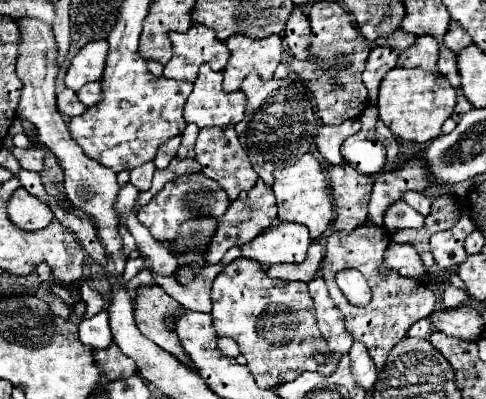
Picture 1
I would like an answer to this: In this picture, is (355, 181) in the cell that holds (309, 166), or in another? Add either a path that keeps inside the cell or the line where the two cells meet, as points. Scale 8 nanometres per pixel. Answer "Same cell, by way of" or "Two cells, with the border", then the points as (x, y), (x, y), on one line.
Two cells, with the border (326, 171), (326, 179), (328, 179), (327, 185), (331, 189), (332, 203), (335, 211), (335, 219), (334, 223), (332, 223), (331, 230)

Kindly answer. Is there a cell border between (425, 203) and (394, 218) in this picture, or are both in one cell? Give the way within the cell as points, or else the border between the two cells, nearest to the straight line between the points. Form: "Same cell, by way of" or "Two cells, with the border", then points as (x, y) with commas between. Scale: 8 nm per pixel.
Two cells, with the border (401, 199), (405, 200), (411, 208), (414, 208), (425, 217)

